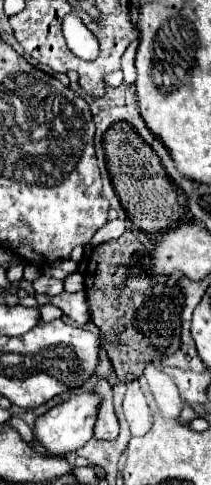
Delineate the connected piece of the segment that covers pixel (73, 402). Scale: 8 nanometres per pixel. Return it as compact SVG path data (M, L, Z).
M83 392L67 398L63 404L51 408L43 416L35 420L33 426L33 440L37 440L39 446L45 448L47 454L59 454L65 456L69 452L77 452L85 442L93 438L93 424L95 424L95 410L99 406L99 400L95 394Z

